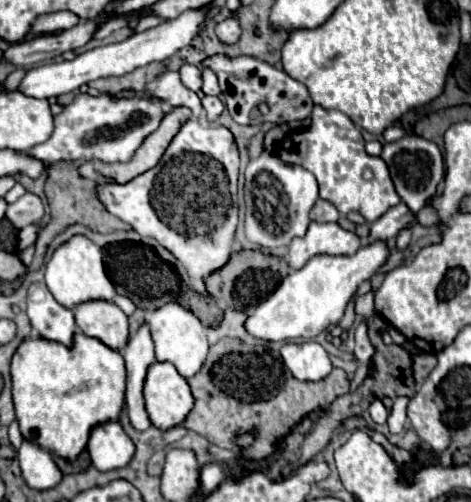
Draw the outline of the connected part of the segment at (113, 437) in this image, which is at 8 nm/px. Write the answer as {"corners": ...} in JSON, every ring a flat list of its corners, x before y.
{"corners":[[108,421,94,427,88,441,90,459,98,471,126,467,134,457,134,451,136,447,132,439,126,435,126,431,118,421]]}

